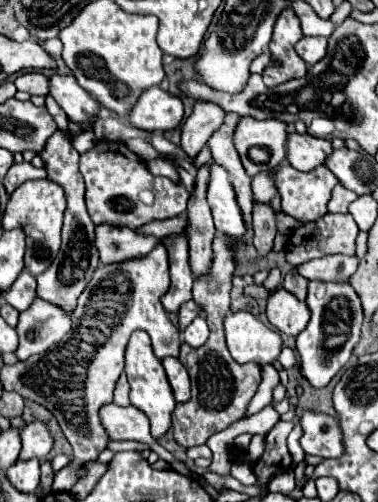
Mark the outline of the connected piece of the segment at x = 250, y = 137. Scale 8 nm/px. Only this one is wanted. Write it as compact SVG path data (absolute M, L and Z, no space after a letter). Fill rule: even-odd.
M240 118L236 130L234 130L234 146L240 154L240 160L244 164L244 170L248 176L256 176L258 172L268 172L274 166L282 164L286 160L286 124L278 120L262 120L254 122L252 118ZM250 148L264 148L268 150L270 158L264 164L254 164L248 156Z

